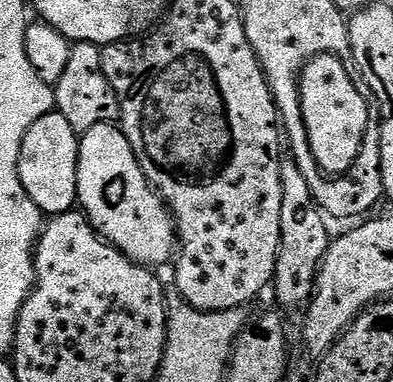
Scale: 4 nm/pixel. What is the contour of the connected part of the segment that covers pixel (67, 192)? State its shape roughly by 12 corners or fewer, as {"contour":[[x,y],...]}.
{"contour":[[56,110],[27,130],[20,179],[44,215],[76,207],[80,135]]}

